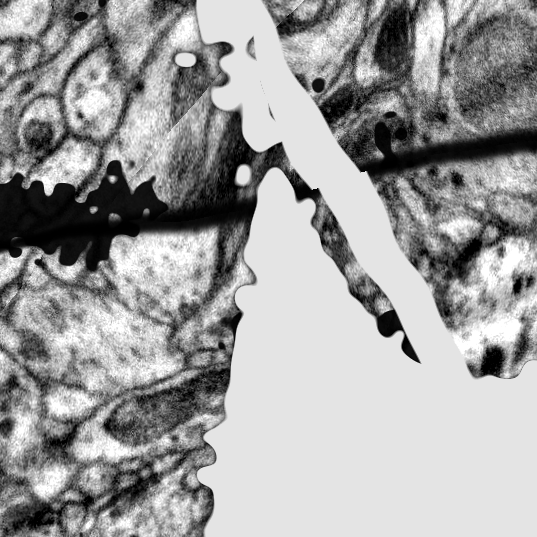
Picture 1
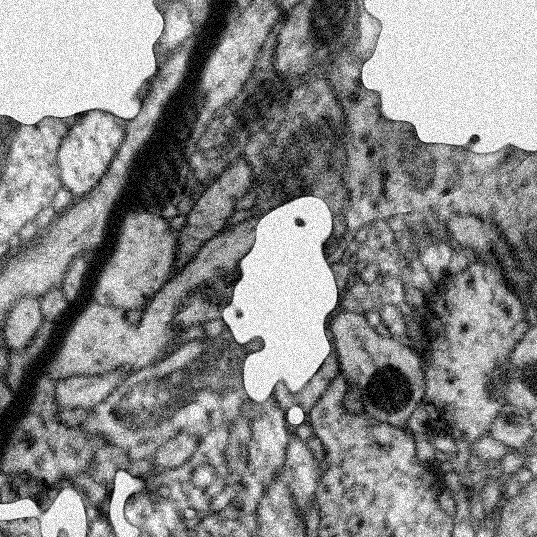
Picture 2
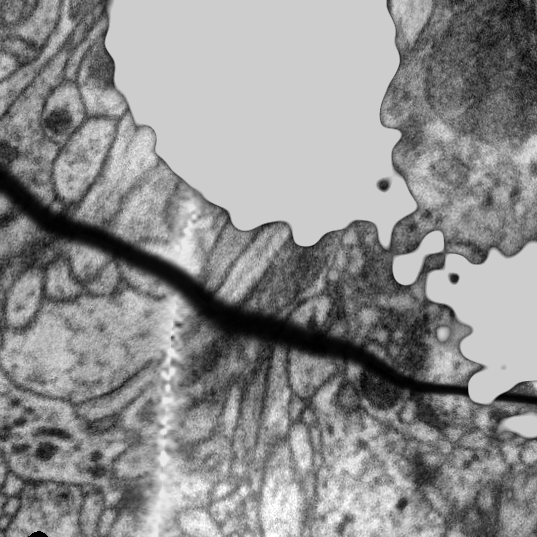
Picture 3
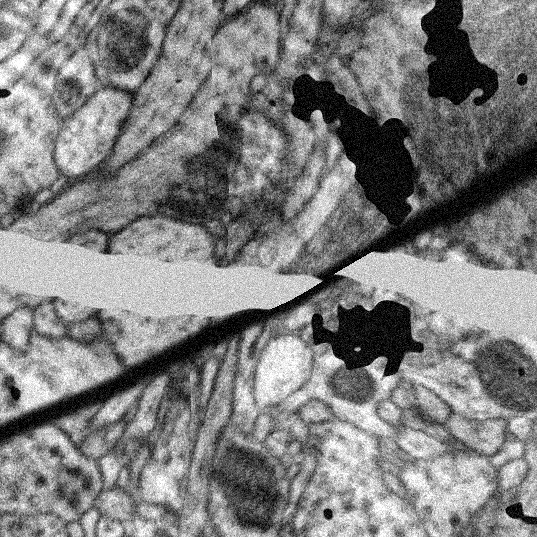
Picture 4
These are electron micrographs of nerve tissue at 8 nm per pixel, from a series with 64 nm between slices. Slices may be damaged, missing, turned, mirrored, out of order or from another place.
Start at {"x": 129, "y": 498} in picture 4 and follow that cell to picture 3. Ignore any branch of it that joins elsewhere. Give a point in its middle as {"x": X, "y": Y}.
{"x": 140, "y": 459}

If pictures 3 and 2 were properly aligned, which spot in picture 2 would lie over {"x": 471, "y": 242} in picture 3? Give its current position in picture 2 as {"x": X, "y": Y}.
{"x": 466, "y": 210}

